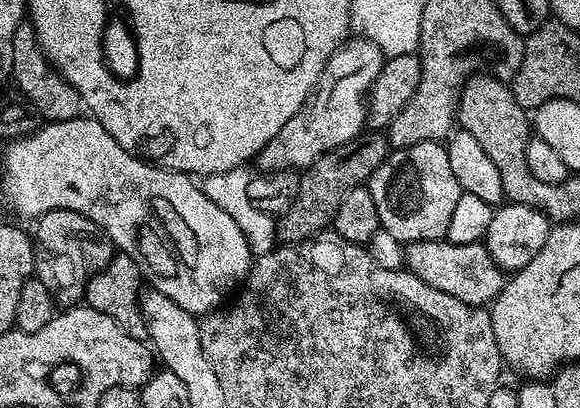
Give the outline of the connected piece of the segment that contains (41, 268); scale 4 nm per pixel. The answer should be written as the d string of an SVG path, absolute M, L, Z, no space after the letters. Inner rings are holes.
M53 210L38 217L33 231L35 276L53 294L56 305L75 306L84 299L87 282L106 266L117 249L102 228L73 210Z

